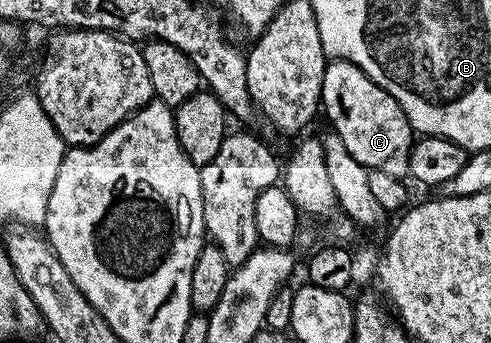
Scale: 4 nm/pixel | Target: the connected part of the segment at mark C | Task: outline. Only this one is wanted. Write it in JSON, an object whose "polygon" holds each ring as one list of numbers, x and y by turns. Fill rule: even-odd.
{"polygon":[[331,60,323,75,322,111,327,111,330,127,345,142,345,150,368,170,385,170,400,178,410,173,409,158,413,129,401,106,384,88,377,86,355,64]]}

